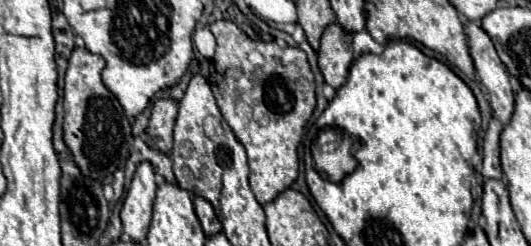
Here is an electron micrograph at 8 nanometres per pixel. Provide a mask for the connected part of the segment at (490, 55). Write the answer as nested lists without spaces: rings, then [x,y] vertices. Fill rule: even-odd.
[[[467,22],[465,34],[469,36],[469,52],[475,62],[477,78],[487,88],[487,98],[493,112],[499,116],[501,124],[507,126],[515,108],[515,90],[511,86],[509,74],[501,64],[493,42],[479,24]]]

